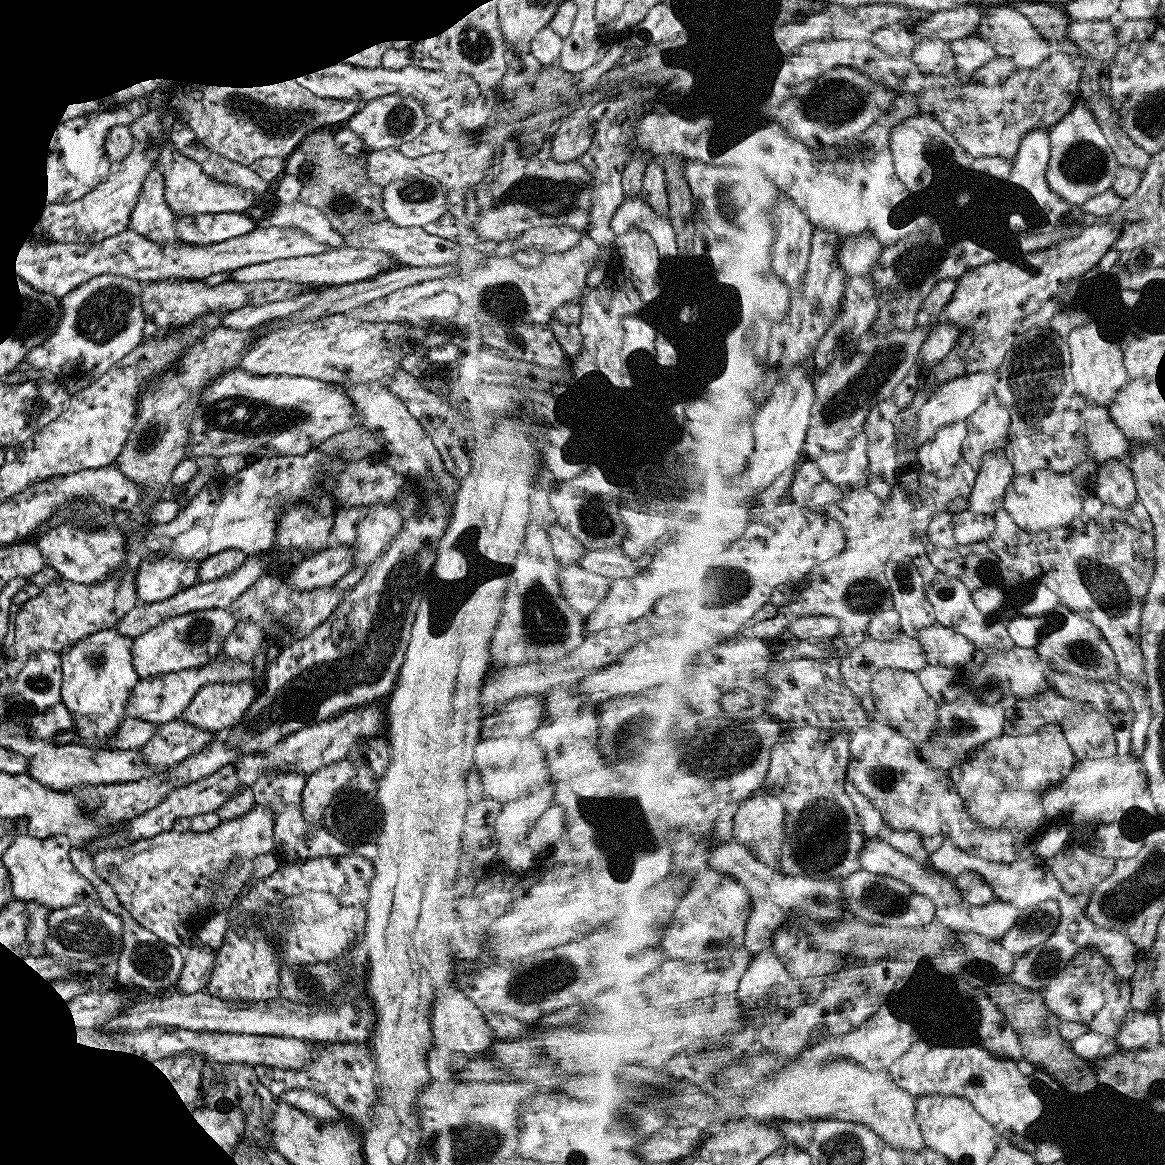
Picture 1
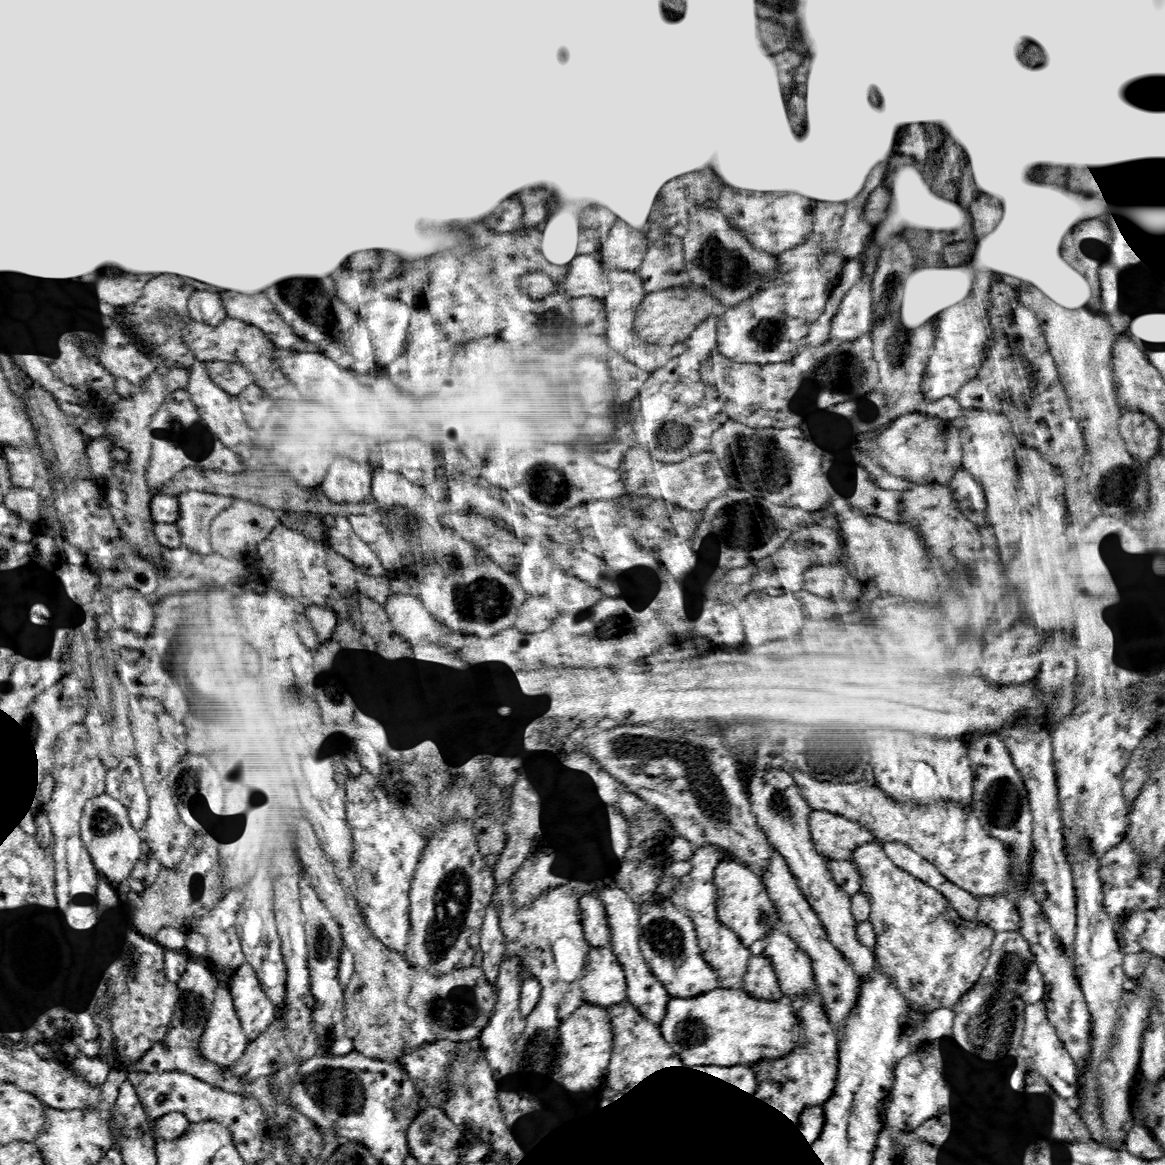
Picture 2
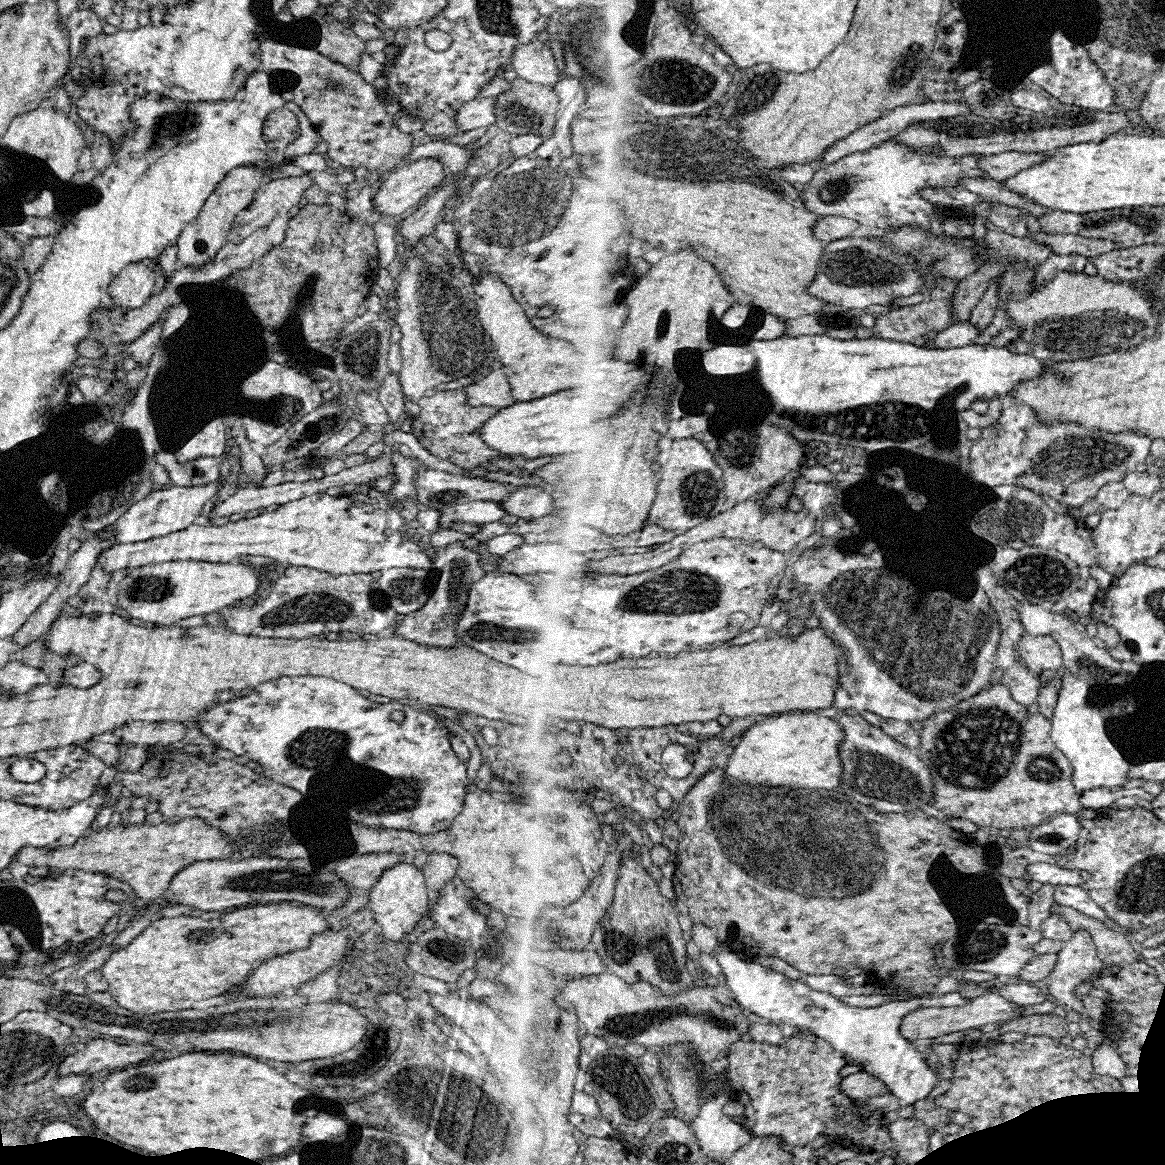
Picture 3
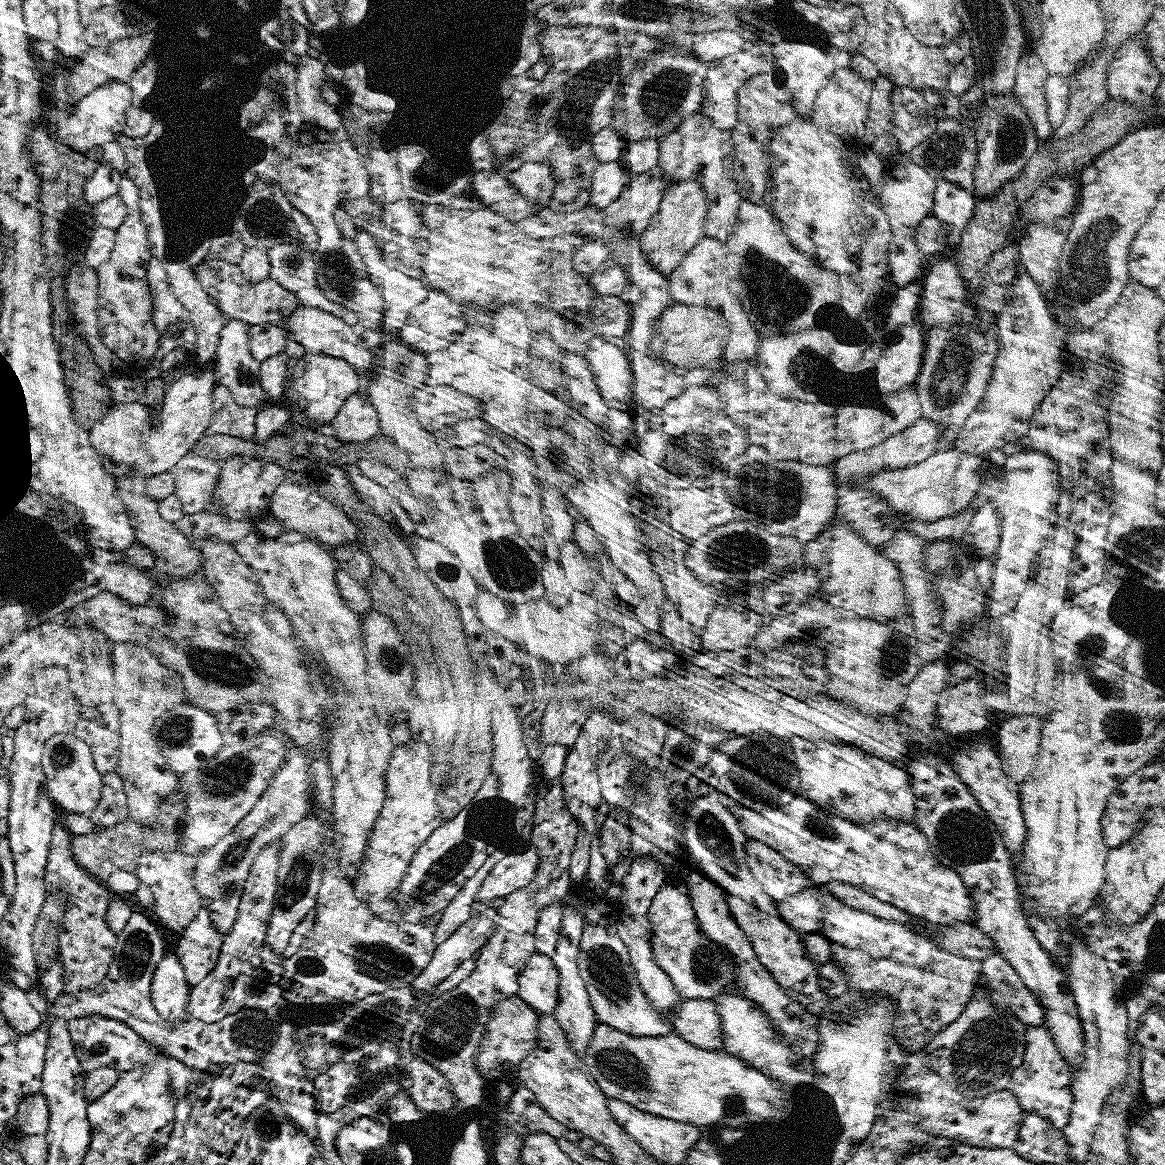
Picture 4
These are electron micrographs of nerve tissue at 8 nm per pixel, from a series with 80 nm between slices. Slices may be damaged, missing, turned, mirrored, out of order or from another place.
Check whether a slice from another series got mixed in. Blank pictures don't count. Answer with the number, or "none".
3

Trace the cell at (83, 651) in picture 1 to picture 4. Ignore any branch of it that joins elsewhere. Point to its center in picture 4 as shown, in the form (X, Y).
(667, 1079)

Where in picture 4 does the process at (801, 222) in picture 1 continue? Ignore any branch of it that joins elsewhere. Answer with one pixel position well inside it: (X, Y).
(266, 338)

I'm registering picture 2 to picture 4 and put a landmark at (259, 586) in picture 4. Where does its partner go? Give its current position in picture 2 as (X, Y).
(243, 626)

